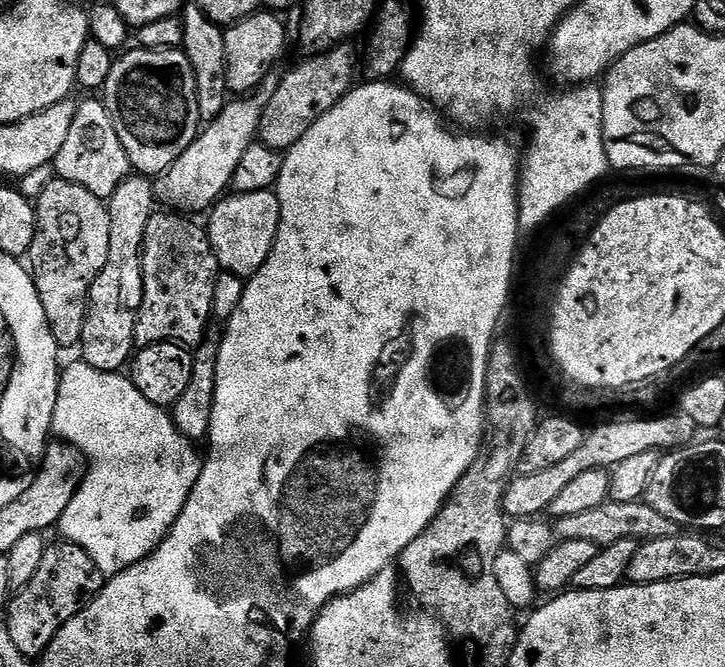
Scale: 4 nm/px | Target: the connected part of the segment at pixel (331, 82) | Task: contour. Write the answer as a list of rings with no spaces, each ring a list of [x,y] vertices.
[[[328,50],[323,54],[315,55],[298,65],[293,72],[285,71],[281,78],[278,90],[270,98],[266,110],[262,113],[259,143],[265,144],[267,148],[287,150],[295,146],[302,134],[322,118],[334,106],[352,91],[354,81],[352,75],[358,72],[358,64],[351,60],[344,50]]]

